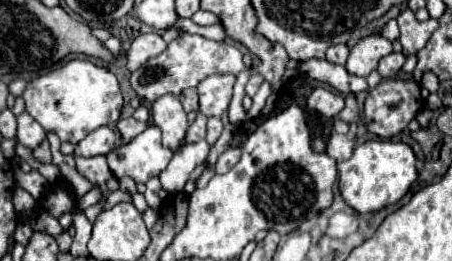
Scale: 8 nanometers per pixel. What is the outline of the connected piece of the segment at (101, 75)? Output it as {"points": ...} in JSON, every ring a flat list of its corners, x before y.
{"points":[[75,57,67,63,37,75,27,83,23,93,25,111,43,125,49,133,55,133,63,143,77,143,97,127,113,127,121,115,123,95,117,77,103,65,93,63,87,57]]}

